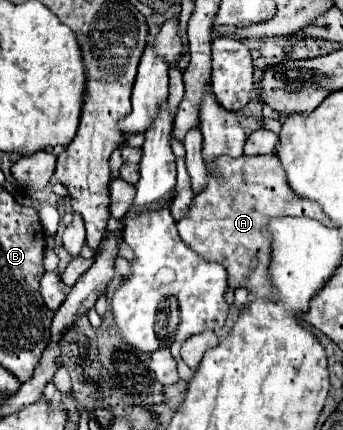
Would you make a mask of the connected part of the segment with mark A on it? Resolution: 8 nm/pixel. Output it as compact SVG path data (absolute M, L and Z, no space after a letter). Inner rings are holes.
M218 156L212 160L212 170L208 170L206 178L206 188L194 194L186 216L176 222L182 242L200 256L222 264L228 272L230 288L246 286L254 292L254 296L270 296L272 286L266 280L270 264L270 244L266 232L268 220L272 216L286 214L324 220L320 206L292 196L278 156ZM254 256L258 258L258 266L256 270L250 270Z

